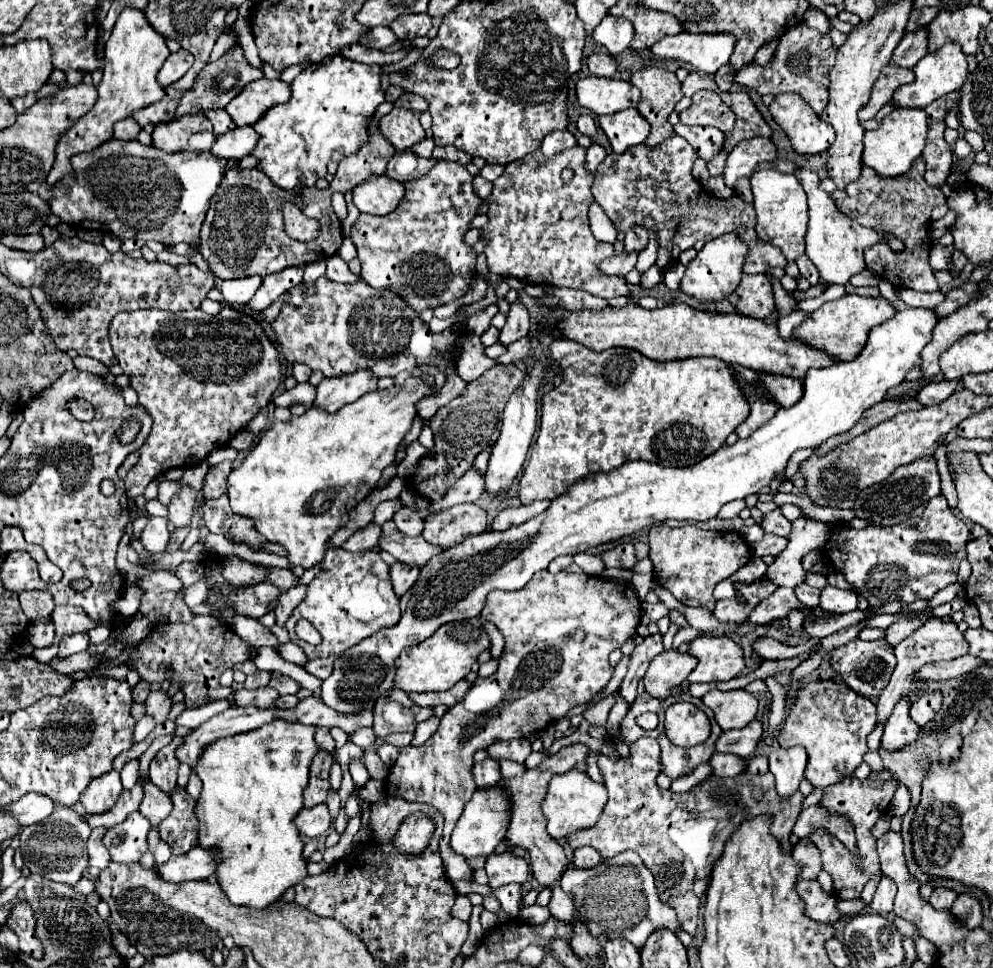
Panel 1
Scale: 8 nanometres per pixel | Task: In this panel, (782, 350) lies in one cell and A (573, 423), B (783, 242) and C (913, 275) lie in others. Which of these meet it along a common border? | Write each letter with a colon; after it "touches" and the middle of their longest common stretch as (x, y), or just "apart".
A: touches (645, 355)
B: apart
C: apart

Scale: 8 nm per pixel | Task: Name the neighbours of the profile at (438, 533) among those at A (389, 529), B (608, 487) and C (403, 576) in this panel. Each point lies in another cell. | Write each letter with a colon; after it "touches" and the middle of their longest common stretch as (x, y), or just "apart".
A: touches (430, 543)
B: touches (463, 539)
C: apart

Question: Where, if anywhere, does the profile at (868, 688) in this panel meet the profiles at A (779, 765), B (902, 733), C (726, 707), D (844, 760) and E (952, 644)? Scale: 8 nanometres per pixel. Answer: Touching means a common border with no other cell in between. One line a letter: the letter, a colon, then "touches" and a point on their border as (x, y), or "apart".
A: apart
B: apart
C: apart
D: touches (854, 690)
E: touches (890, 676)

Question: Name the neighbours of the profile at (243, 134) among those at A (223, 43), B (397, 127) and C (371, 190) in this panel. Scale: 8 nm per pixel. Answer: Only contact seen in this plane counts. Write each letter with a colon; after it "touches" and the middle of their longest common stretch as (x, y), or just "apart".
A: apart
B: apart
C: apart

